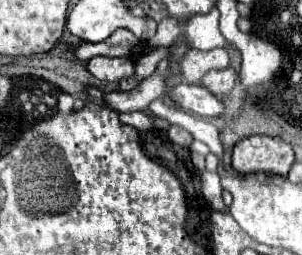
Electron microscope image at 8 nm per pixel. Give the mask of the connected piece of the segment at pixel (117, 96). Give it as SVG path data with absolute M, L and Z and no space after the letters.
M159 73L149 75L143 79L135 89L131 91L113 91L105 93L103 103L115 111L115 113L133 113L133 111L145 111L153 99L163 97L165 91L165 79Z

